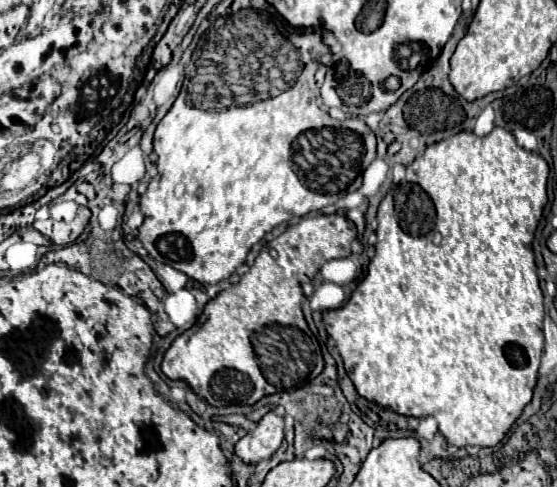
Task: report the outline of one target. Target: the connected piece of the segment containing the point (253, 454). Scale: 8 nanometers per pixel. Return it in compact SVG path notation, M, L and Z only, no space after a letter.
M269 411L253 431L249 431L237 445L235 455L247 463L257 465L263 459L269 459L283 441L283 417Z

